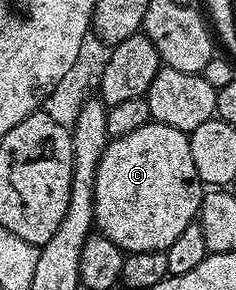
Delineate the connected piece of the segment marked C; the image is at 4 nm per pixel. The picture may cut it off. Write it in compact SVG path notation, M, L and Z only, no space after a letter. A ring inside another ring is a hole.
M150 120L145 127L129 131L129 135L108 140L95 172L94 228L113 239L124 254L165 251L169 243L173 243L173 239L198 218L204 192L203 180L197 175L197 167L193 167L190 136L177 131L177 127L165 127L165 123Z

